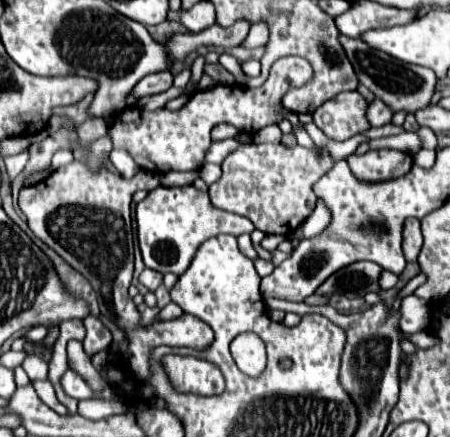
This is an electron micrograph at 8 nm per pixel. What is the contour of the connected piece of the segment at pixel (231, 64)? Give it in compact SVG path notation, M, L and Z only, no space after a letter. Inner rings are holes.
M221 54L221 56L219 56L219 64L221 64L229 74L235 76L235 82L237 82L237 84L241 84L241 86L245 84L245 78L247 78L247 76L243 74L241 64L239 64L231 54Z

